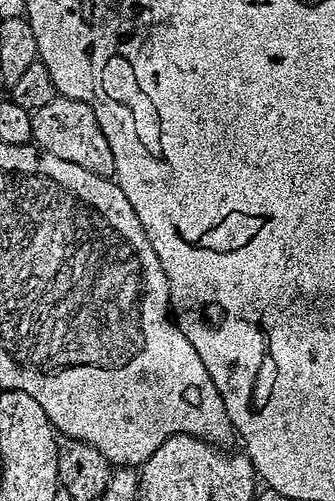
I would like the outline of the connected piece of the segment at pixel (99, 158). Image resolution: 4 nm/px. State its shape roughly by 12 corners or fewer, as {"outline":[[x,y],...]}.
{"outline":[[57,97],[33,111],[40,150],[116,174],[94,109]]}

